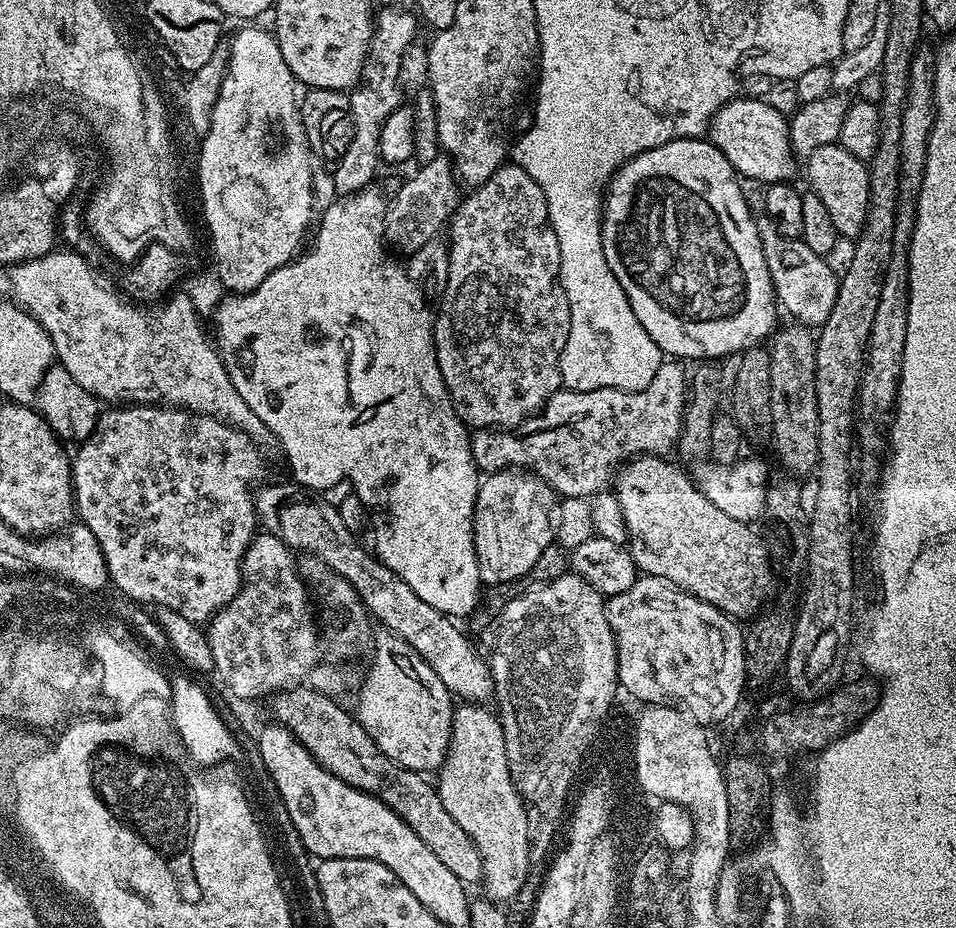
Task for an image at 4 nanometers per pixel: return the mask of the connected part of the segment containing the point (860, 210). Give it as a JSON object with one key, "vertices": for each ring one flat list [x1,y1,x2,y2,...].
{"vertices":[[839,143,819,147,806,160,808,166,808,185,810,191,826,205,834,226,841,238,859,236,866,223,868,203,870,202,870,178,868,165,847,152]]}

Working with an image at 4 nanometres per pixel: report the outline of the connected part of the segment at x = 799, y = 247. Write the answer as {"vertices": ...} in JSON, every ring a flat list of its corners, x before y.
{"vertices":[[759,215,756,225,759,238,762,239,767,269,770,270,772,287,776,292,779,305,783,309,785,307,787,312,794,317,791,319,802,326,823,327,823,324,829,320,840,293,839,275,835,267,825,257,815,254,810,246,806,246,804,240,780,236,768,215]]}

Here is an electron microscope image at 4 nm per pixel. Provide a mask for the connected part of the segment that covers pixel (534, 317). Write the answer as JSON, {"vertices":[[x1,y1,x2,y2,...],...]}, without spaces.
{"vertices":[[505,163,485,184,479,185,473,192,476,192,473,196,467,195,461,201,460,207,456,209,450,221,452,249,449,250,448,256,446,255,446,301,448,300,448,304,439,305,436,317,434,329,436,361,442,378,446,382,448,396,463,424,467,424,472,430,516,430,528,417,535,416,543,408,544,403,562,388,560,355,570,334,570,306,560,285,558,238,548,224,548,203,542,194,542,188,517,164]]}

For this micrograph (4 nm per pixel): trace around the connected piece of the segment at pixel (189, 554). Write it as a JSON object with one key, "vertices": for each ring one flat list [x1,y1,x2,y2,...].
{"vertices":[[112,406,101,411,100,421,94,434,79,445,80,448,71,457,72,462,72,495,74,497,74,512,79,523,85,524,98,538,102,546,102,554,108,566,108,579,114,585,121,597,139,602,144,606,170,607,182,614,190,622,204,626,222,611,225,606,240,593,242,573,244,571,244,556,248,547,258,535,258,517,254,499,254,487,259,485,264,476,264,456,261,445,251,440,242,430,231,428,212,416,203,416,197,412,189,412,183,408,167,406]]}

